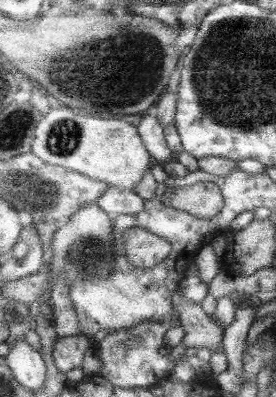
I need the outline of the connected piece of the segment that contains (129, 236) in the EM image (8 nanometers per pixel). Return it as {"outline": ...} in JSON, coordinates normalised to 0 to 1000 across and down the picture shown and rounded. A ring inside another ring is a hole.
{"outline":[[[478,572],[446,589],[453,645],[500,675],[551,675],[594,660],[623,635],[623,612],[540,579]]]}

